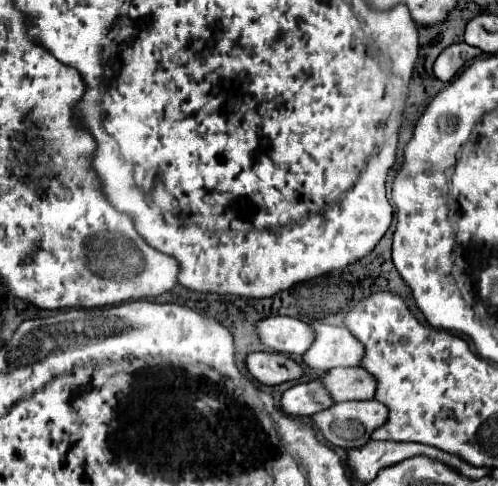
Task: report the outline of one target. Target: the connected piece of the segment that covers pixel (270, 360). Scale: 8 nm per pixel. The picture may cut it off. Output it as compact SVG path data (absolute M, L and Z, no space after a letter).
M251 353L247 355L247 369L263 385L279 385L303 377L303 367L283 353Z

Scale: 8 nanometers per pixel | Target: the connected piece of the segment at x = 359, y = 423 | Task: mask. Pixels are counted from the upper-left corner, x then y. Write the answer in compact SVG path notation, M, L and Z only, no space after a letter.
M371 399L335 403L327 411L315 413L311 419L331 445L355 449L367 445L373 431L387 423L387 417L387 407L377 399Z

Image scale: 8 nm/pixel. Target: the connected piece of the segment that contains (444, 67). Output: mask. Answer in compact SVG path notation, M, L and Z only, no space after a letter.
M457 43L457 45L451 45L447 47L435 61L435 75L437 79L441 81L451 81L469 61L477 59L481 55L479 49L467 45L467 43Z

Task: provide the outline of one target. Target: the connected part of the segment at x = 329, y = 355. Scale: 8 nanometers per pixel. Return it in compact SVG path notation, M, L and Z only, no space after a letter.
M313 323L315 345L305 353L305 363L309 367L329 371L333 367L359 367L363 361L363 345L359 339L351 337L345 327L331 327L323 323Z

